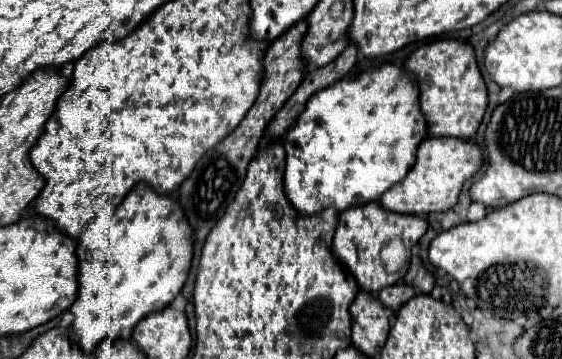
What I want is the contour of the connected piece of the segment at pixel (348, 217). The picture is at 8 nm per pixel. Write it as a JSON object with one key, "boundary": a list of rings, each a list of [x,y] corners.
{"boundary":[[[372,202],[372,204],[364,204],[364,206],[356,206],[356,208],[344,210],[340,214],[336,236],[334,236],[334,242],[332,242],[332,250],[334,250],[336,258],[344,264],[344,268],[354,276],[354,280],[360,286],[360,290],[370,292],[370,294],[378,294],[382,288],[400,282],[402,276],[404,276],[404,272],[388,274],[384,270],[382,260],[380,260],[382,246],[390,238],[398,236],[398,238],[402,238],[406,250],[410,252],[412,246],[418,244],[418,240],[424,236],[426,228],[428,228],[428,222],[424,218],[420,218],[420,216],[388,214],[388,210],[378,206],[378,202]]]}

